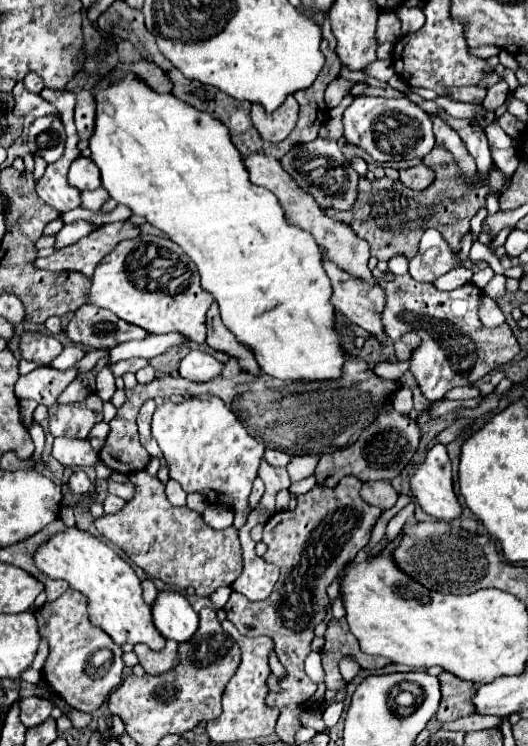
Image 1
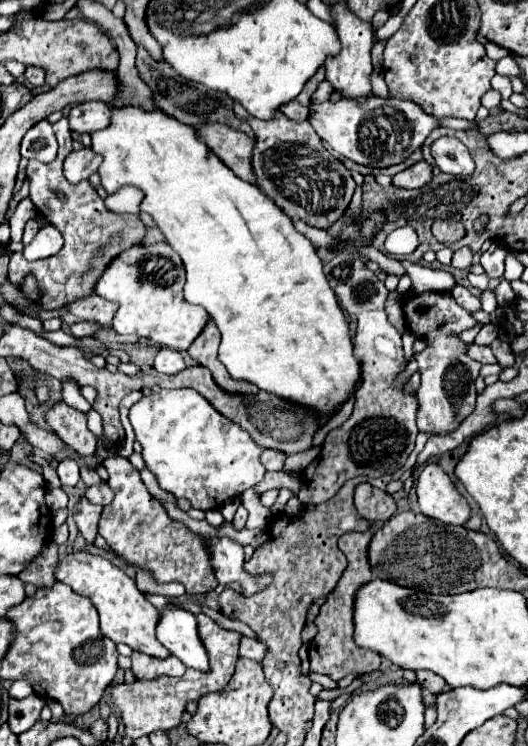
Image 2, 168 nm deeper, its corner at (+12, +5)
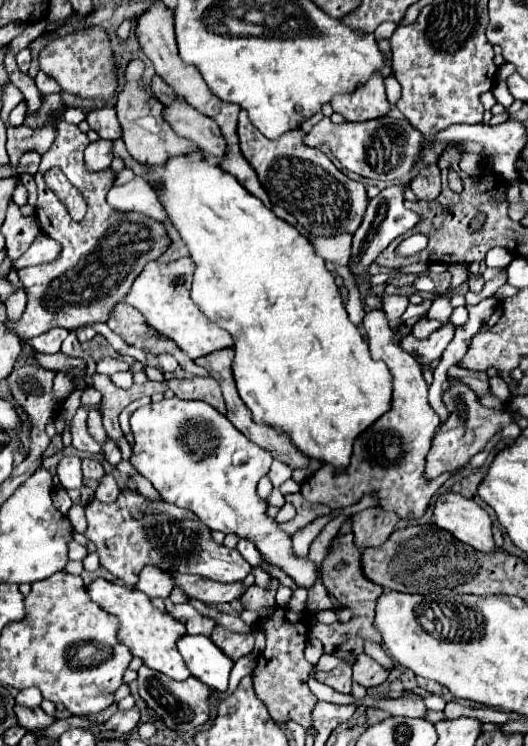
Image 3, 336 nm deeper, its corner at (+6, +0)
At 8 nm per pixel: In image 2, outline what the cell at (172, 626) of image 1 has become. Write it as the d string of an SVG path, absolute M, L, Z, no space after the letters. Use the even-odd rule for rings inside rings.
M170 602L160 612L156 636L186 666L202 670L202 672L208 670L208 656L198 638L196 618L192 612Z

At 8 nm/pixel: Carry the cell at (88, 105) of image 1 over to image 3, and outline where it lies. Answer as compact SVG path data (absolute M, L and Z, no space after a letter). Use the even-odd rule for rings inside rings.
M102 107L102 109L94 109L88 113L88 125L90 129L94 129L102 139L110 139L116 141L122 137L122 127L118 123L116 111L112 107Z

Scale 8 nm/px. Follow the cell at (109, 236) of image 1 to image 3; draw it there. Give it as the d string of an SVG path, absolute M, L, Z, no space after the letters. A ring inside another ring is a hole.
M58 121L58 137L50 151L42 155L40 169L34 175L38 183L36 215L40 221L40 229L48 237L56 239L62 251L58 259L54 259L54 263L18 271L18 277L28 289L28 307L22 319L18 323L8 321L8 329L12 329L18 337L42 335L54 327L64 327L70 331L88 323L106 323L114 305L126 297L126 291L130 291L130 283L134 283L146 263L156 261L172 243L168 231L160 221L134 211L118 213L106 203L106 193L114 185L116 173L110 167L106 171L86 171L84 149L88 147L88 143L90 141L86 133L82 133L78 125ZM54 165L64 171L68 181L88 201L88 213L82 221L74 221L66 205L60 203L54 191L50 191L50 187L46 185L44 173Z

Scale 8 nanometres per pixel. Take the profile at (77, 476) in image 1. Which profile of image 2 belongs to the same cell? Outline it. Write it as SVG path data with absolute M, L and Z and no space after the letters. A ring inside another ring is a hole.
M66 458L58 464L56 468L58 476L60 476L60 482L64 488L74 488L78 482L80 482L80 470L78 464L72 460L72 458Z

